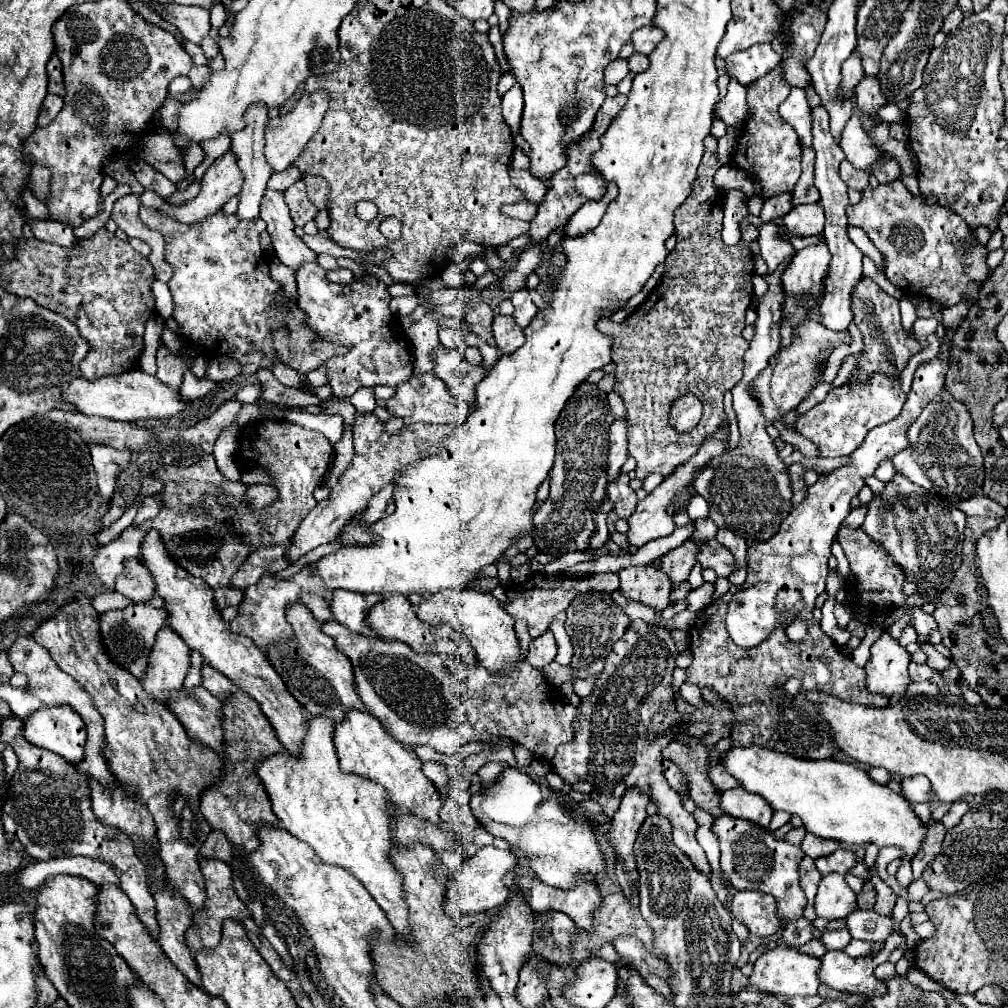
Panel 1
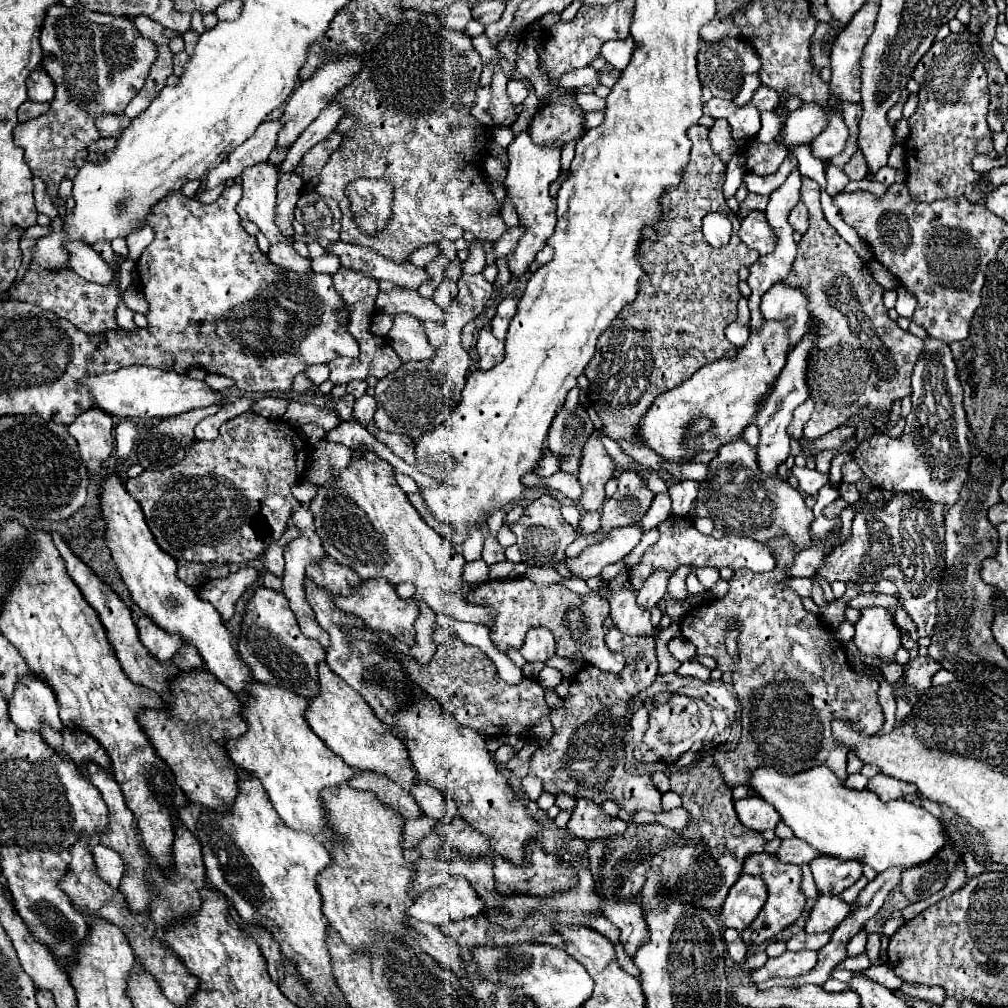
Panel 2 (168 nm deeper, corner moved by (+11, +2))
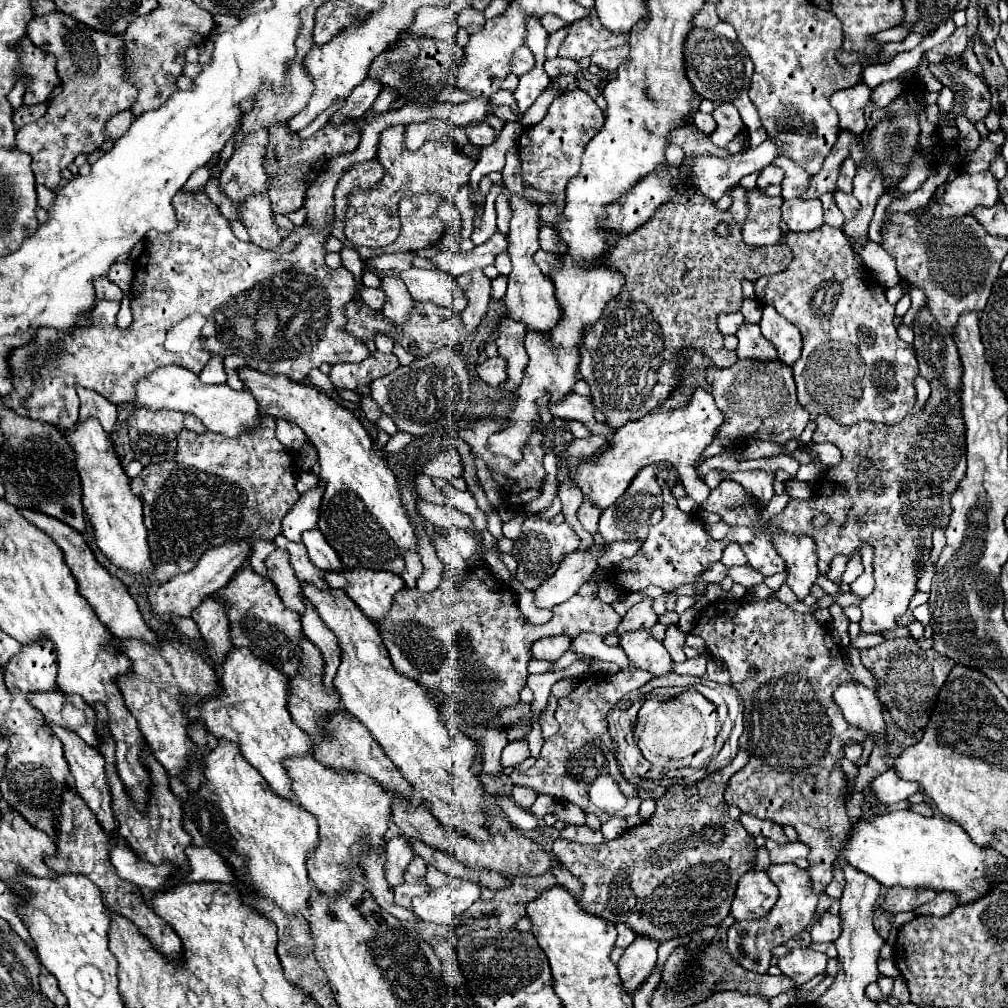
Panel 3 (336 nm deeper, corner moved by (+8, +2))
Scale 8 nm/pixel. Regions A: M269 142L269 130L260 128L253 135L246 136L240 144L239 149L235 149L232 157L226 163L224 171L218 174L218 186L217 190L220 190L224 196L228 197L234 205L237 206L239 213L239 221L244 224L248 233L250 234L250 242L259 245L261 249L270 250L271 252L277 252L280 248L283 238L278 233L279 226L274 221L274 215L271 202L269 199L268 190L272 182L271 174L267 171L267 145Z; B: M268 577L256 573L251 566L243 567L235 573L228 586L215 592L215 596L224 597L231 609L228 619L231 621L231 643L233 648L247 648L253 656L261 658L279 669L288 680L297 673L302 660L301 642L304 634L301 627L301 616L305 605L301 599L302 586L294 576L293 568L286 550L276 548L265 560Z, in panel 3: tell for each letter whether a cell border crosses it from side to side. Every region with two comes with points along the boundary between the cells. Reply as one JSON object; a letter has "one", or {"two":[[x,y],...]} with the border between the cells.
{"A":{"two":[[266,194],[255,195],[237,206]]},"B":{"two":[[267,577],[275,586],[277,595],[282,603],[286,607],[295,610],[300,616]]}}

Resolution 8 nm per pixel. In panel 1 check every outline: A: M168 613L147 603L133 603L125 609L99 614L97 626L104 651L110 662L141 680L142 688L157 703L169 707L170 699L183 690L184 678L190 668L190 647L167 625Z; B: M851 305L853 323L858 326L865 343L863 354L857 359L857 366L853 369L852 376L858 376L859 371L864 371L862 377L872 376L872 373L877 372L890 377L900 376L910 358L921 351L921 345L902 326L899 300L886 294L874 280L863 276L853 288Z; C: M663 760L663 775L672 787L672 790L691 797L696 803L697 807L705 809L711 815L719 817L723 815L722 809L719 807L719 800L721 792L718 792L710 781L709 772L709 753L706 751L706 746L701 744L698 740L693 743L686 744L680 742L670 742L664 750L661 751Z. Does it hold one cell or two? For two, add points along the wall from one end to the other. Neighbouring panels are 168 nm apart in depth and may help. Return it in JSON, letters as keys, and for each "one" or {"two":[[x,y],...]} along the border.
{"A":{"two":[[166,625],[155,635],[153,646],[148,655],[147,666],[141,679]]},"B":"one","C":{"two":[[663,760],[669,759],[673,761],[687,776],[687,793]]}}

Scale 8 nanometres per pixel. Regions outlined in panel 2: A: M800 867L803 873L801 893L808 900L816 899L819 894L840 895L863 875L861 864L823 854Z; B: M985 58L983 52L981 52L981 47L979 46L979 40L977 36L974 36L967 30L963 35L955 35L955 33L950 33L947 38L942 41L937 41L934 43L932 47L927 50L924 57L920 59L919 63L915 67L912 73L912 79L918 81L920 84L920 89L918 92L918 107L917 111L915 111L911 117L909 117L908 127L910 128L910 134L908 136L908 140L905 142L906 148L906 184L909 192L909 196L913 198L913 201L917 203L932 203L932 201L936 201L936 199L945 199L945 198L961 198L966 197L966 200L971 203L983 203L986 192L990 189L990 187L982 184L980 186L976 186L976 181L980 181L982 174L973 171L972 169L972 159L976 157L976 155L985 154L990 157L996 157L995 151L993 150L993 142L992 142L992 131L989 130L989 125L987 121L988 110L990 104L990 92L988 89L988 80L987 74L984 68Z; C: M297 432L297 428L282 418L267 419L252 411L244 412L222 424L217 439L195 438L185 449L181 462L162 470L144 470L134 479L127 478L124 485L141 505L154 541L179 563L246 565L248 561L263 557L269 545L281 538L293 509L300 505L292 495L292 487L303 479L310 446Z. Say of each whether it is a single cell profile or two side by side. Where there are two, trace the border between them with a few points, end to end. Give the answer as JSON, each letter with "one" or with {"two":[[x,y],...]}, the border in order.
{"A":{"two":[[808,864],[814,884],[820,893]]},"B":"one","C":"one"}

